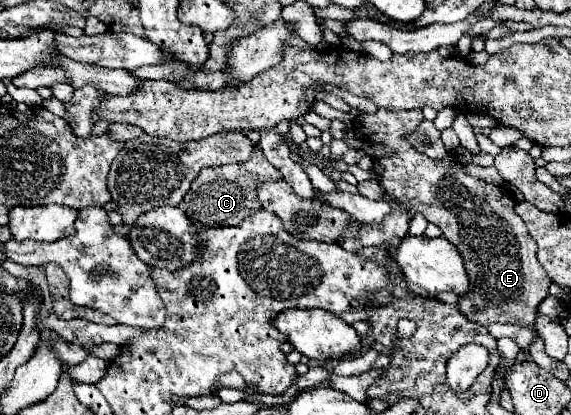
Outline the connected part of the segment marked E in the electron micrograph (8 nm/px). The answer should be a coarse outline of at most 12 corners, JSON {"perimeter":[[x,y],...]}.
{"perimeter":[[421,110],[359,112],[379,182],[461,252],[471,322],[533,326],[551,280],[515,200],[407,140]]}

